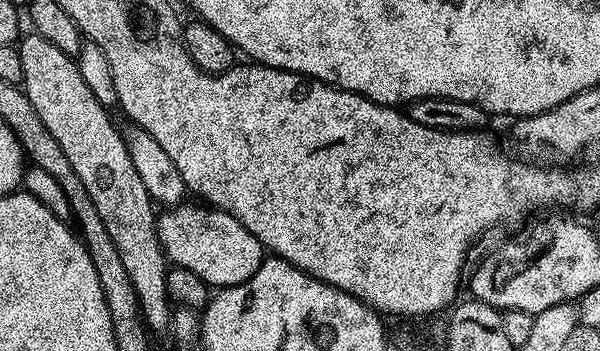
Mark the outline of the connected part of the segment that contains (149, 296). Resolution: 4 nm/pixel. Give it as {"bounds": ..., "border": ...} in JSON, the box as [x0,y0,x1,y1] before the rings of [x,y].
{"bounds":[17,34,172,333],"border":[[[23,34],[17,44],[20,65],[24,65],[20,86],[44,128],[64,149],[69,164],[92,197],[135,287],[146,327],[154,333],[169,332],[172,304],[166,284],[168,258],[158,236],[159,216],[154,213],[156,204],[148,189],[144,189],[144,181],[140,181],[140,173],[136,173],[136,165],[132,165],[132,157],[128,157],[123,132],[118,132],[117,125],[110,120],[111,112],[92,97],[92,89],[88,89],[84,77],[80,77],[77,62],[71,56],[60,53],[60,49],[56,49],[56,45],[43,35],[29,34]]]}

